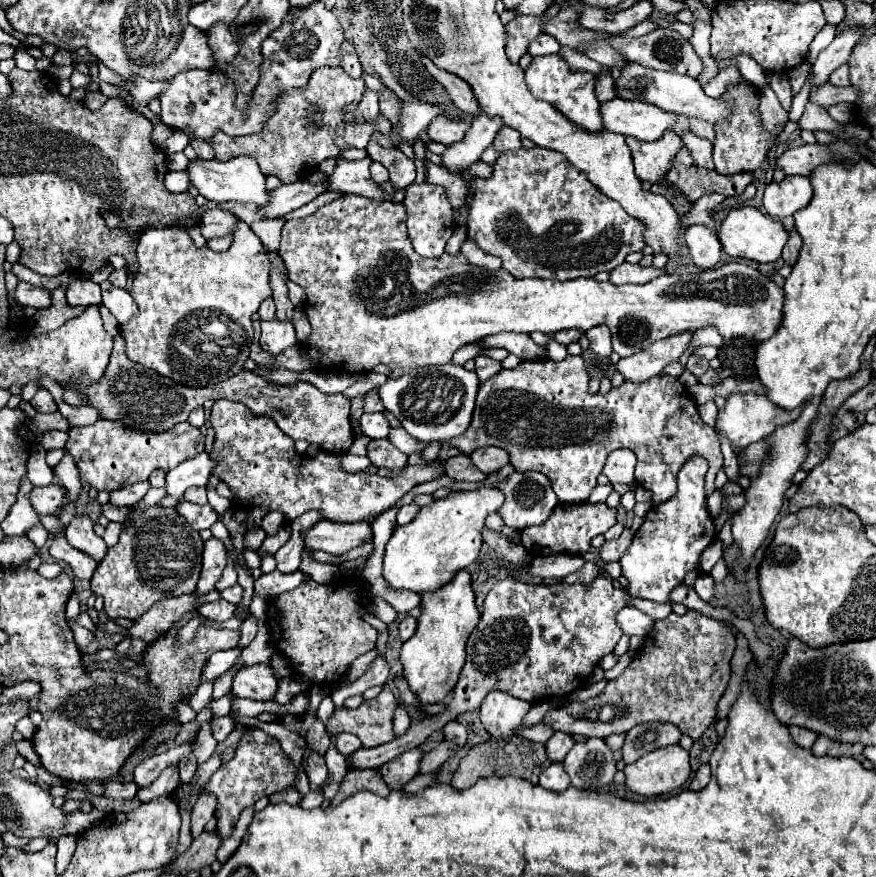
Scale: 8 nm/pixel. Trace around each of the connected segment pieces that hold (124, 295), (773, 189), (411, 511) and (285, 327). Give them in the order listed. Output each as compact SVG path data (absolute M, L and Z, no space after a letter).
M109 280L101 282L101 294L103 294L103 306L117 318L119 324L127 322L131 316L135 316L135 302L131 298L131 294L123 288L115 288Z
M785 176L781 182L771 182L765 188L763 208L775 220L793 216L813 198L813 188L807 176Z
M405 504L399 512L397 512L397 524L409 524L415 514L419 512L419 506L417 504Z
M267 320L261 322L261 348L269 354L279 354L289 346L295 346L295 328L289 320Z

